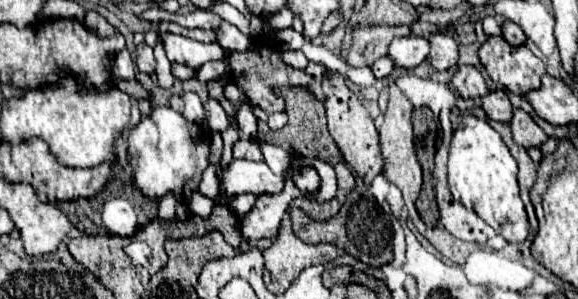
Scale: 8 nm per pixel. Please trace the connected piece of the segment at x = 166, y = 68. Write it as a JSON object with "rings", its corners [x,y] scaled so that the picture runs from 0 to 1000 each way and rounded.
{"rings":[[[280,114],[273,127],[273,147],[266,161],[266,187],[270,187],[270,254],[273,254],[273,281],[277,294],[298,294],[301,281],[301,247],[298,247],[298,221],[287,194],[287,167],[284,167],[284,147],[280,147]]]}

